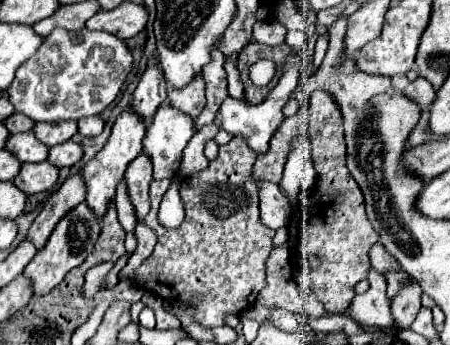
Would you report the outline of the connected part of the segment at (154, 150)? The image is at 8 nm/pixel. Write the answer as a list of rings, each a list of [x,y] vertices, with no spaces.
[[[165,104],[161,106],[161,110],[157,110],[157,118],[153,118],[153,122],[149,124],[147,134],[143,138],[143,154],[147,154],[153,164],[153,180],[171,178],[175,174],[175,170],[181,164],[183,150],[191,136],[193,136],[193,122],[189,122],[189,118],[185,118],[185,114],[181,114],[179,110],[173,110],[171,106],[165,106]]]

